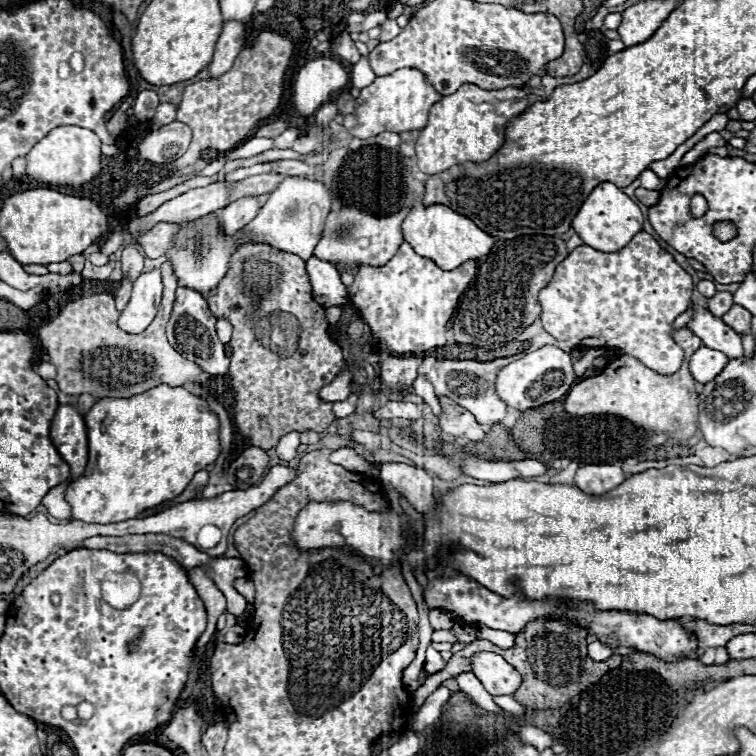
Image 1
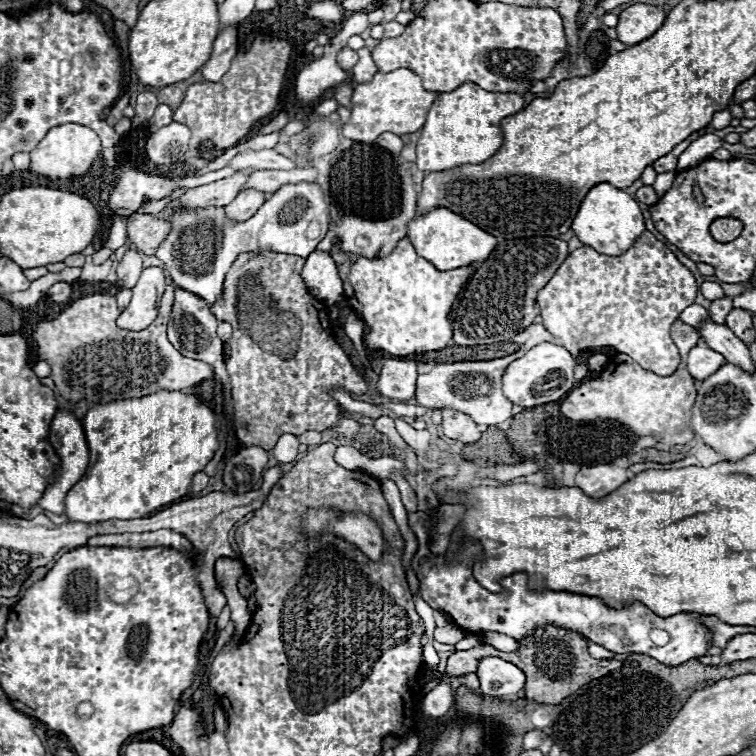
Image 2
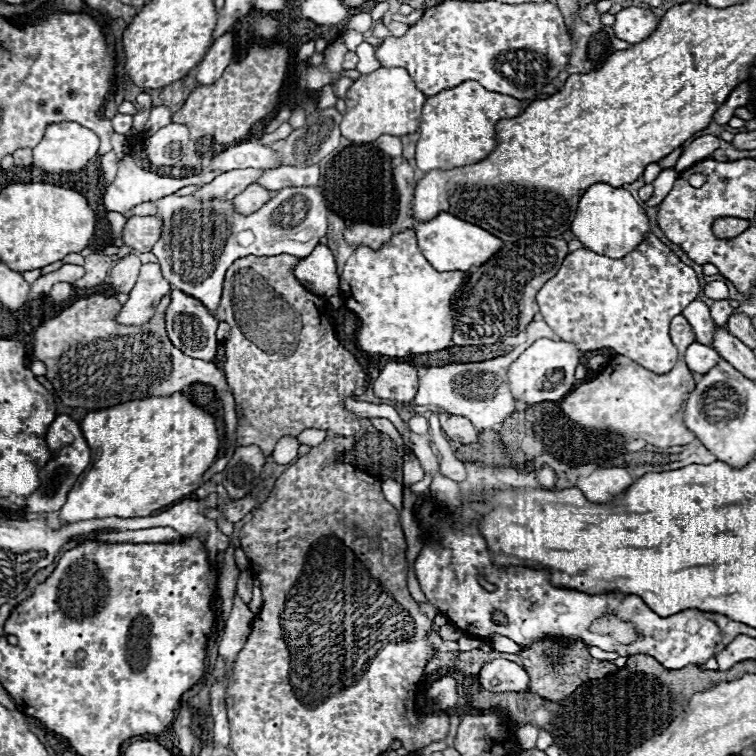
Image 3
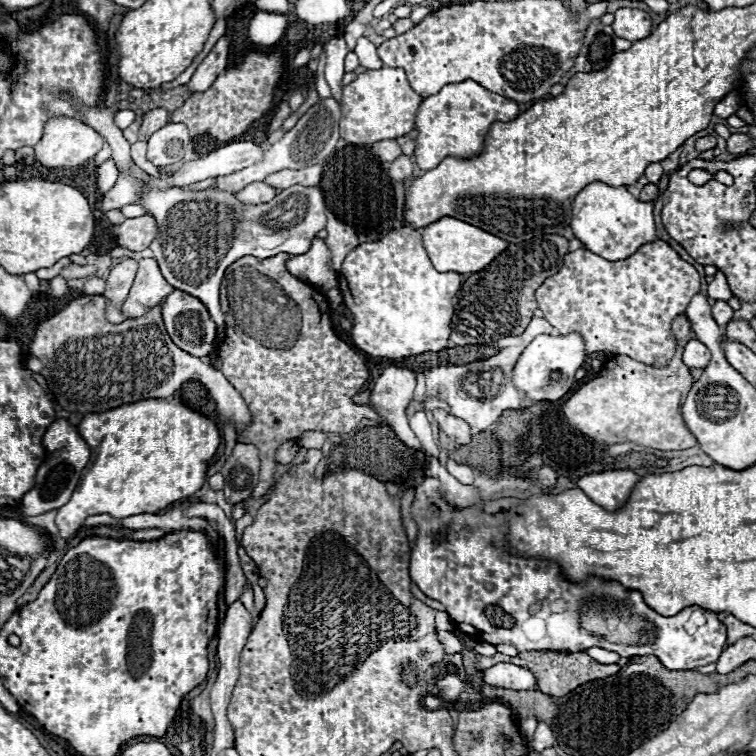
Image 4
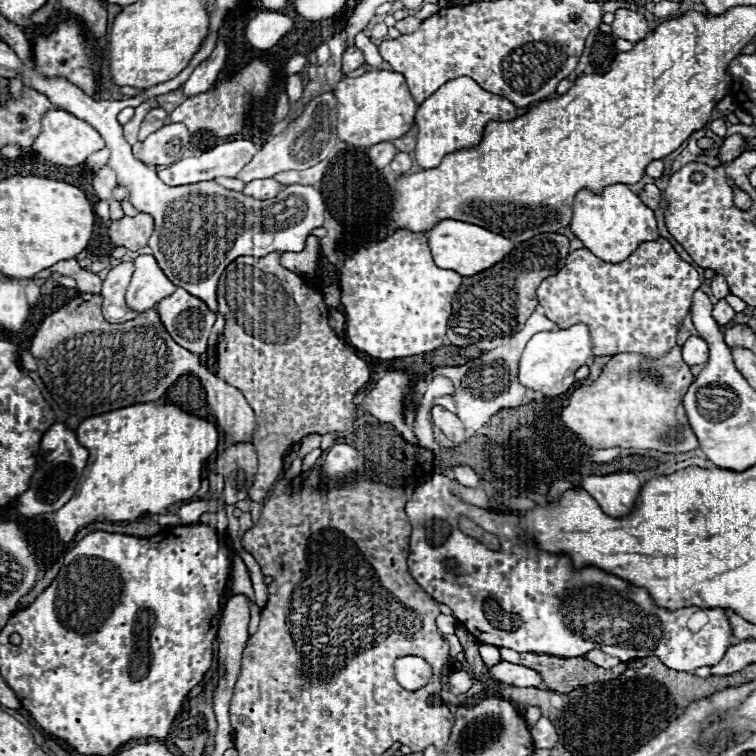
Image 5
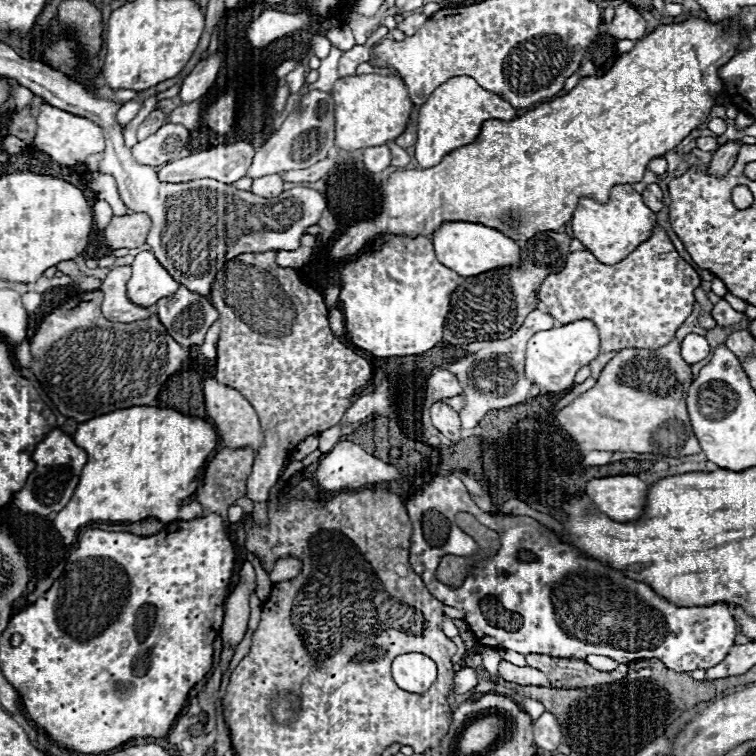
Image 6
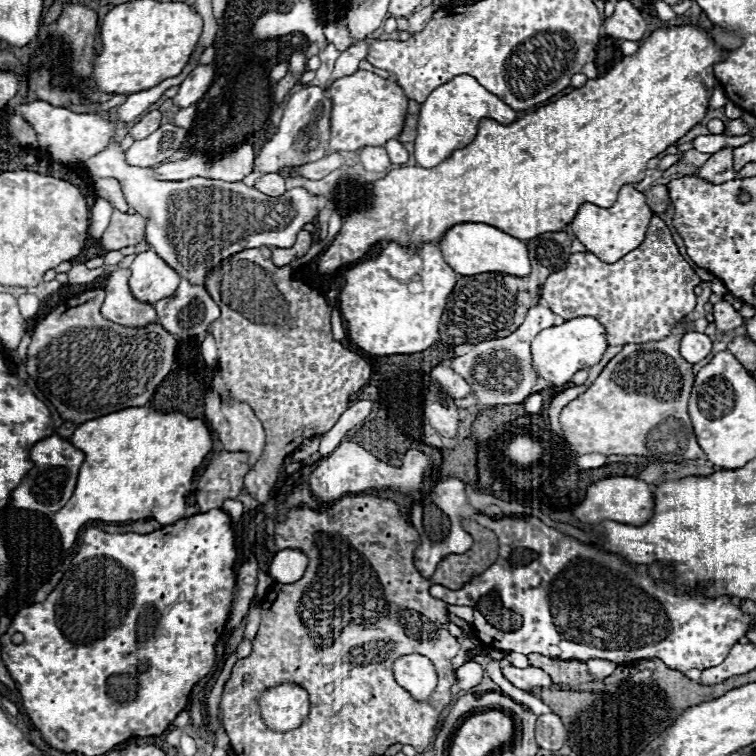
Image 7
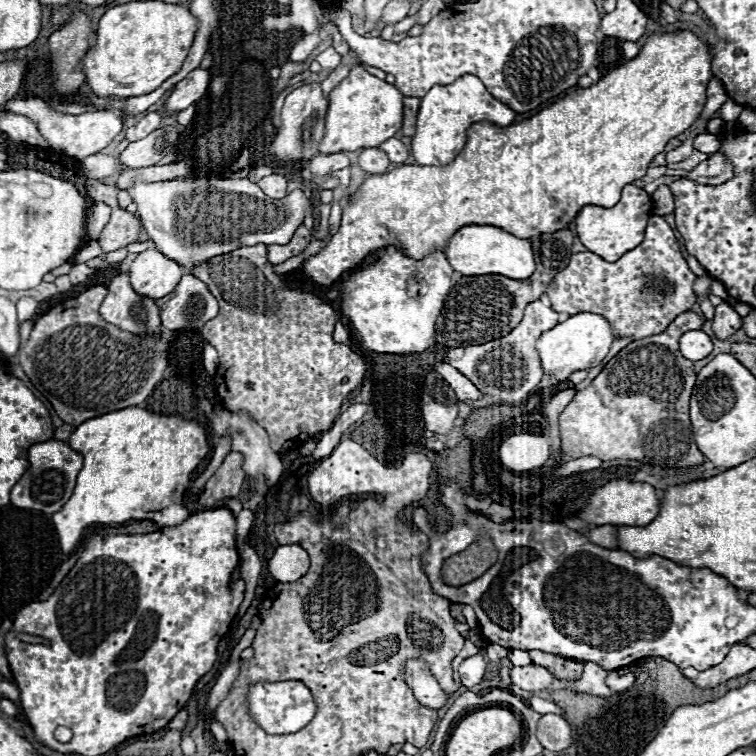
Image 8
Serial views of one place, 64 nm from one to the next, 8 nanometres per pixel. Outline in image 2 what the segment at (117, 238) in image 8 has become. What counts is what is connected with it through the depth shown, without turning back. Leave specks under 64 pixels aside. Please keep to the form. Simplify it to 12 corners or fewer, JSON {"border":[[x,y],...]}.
{"border":[[152,214],[128,216],[128,240],[154,254],[170,224]]}

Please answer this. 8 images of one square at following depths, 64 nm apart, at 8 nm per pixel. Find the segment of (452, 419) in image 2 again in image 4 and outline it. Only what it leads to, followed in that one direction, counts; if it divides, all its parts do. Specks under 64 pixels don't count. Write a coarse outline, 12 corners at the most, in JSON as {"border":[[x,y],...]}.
{"border":[[434,410],[440,430],[458,444],[472,440],[470,426],[464,420]]}

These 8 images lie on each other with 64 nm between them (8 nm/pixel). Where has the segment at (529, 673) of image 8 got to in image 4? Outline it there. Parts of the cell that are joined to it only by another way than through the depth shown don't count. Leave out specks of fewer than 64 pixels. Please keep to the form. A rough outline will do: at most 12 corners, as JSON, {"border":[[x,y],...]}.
{"border":[[498,662],[484,670],[484,682],[496,688],[536,688],[528,668]]}

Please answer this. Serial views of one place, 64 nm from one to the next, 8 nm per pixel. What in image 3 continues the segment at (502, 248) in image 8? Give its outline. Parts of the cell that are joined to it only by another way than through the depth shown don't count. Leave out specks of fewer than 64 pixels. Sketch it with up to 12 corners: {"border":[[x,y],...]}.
{"border":[[448,214],[416,224],[438,272],[480,268],[504,244]]}

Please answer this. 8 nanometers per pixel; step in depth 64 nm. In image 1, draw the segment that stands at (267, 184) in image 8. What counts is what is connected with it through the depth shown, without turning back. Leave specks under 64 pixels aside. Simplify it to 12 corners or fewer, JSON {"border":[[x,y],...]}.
{"border":[[244,196],[220,212],[224,232],[234,234],[258,214],[256,196]]}

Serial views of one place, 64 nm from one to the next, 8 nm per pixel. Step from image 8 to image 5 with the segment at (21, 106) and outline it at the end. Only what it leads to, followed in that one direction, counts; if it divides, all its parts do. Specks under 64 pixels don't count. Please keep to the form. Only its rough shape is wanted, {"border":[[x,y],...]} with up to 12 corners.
{"border":[[64,110],[42,116],[32,150],[78,166],[104,148],[100,134]]}

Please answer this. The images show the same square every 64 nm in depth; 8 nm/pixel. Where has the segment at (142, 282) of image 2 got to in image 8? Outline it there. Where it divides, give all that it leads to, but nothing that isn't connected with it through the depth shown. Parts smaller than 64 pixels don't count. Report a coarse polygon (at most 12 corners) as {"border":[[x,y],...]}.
{"border":[[146,250],[130,266],[138,294],[158,300],[182,274],[174,260]]}

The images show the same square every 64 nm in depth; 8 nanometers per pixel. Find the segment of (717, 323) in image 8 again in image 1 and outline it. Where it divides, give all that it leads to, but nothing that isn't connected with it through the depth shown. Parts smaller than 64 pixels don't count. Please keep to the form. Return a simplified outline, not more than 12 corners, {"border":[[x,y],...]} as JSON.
{"border":[[716,292],[708,310],[722,318],[732,306],[730,292]]}

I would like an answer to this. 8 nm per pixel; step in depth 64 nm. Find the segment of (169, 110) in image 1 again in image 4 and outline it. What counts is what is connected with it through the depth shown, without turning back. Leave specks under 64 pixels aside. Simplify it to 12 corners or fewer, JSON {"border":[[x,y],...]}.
{"border":[[154,108],[144,114],[140,136],[146,140],[168,124],[168,112]]}

